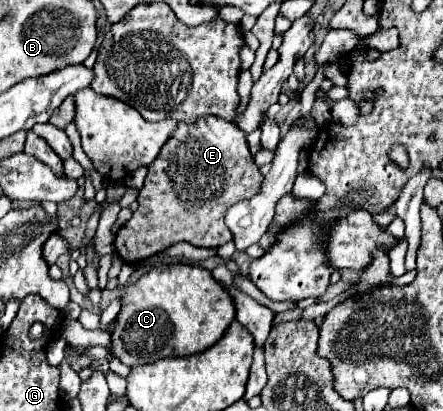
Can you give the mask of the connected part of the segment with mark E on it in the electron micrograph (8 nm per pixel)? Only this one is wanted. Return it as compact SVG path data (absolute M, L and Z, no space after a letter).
M214 116L192 124L180 122L154 164L148 166L146 182L138 194L138 210L118 230L114 250L124 262L142 262L176 242L218 248L232 240L224 224L226 208L254 196L262 180L246 134L232 122Z

